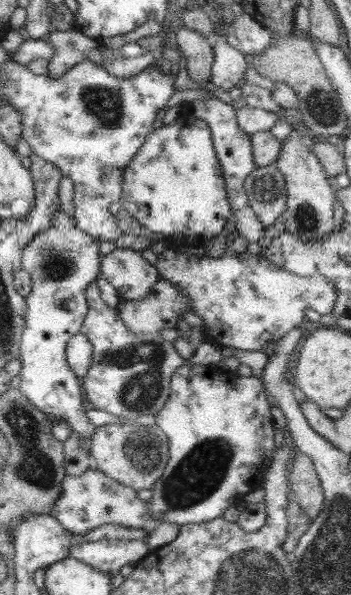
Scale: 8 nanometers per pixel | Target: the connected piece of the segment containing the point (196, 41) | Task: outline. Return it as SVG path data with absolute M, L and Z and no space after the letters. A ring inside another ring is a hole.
M182 27L176 32L177 49L186 59L187 72L192 80L206 82L211 77L214 63L212 47L199 32Z

